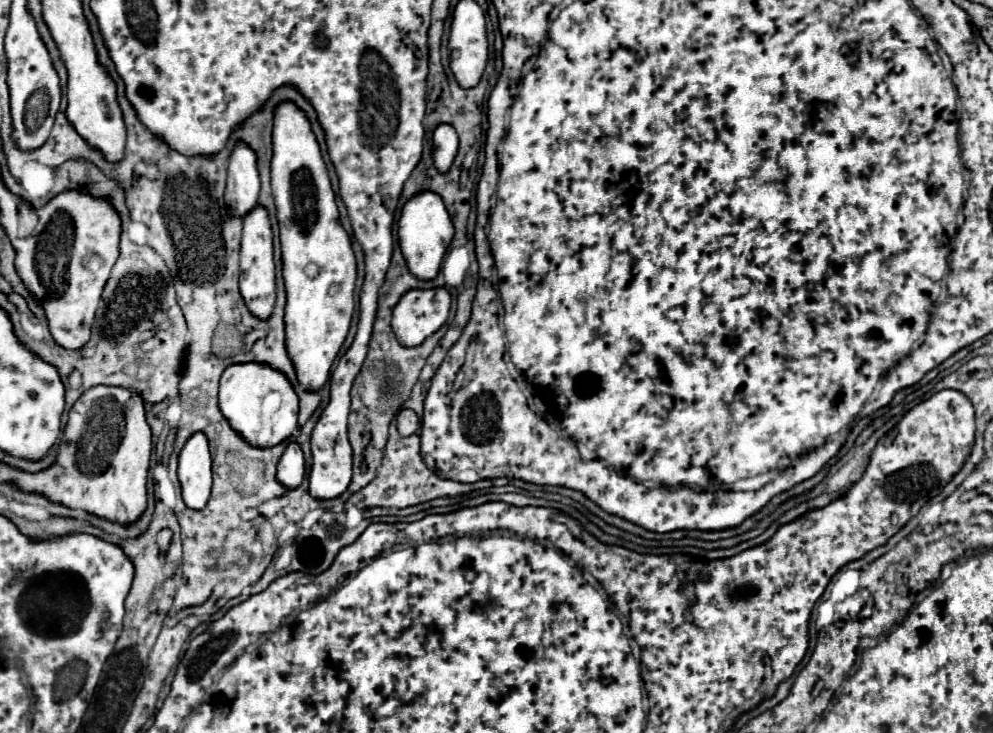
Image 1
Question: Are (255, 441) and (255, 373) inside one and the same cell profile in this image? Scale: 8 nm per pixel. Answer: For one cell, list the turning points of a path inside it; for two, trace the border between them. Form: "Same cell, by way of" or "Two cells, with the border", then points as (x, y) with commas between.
Same cell, by way of (248, 408)

